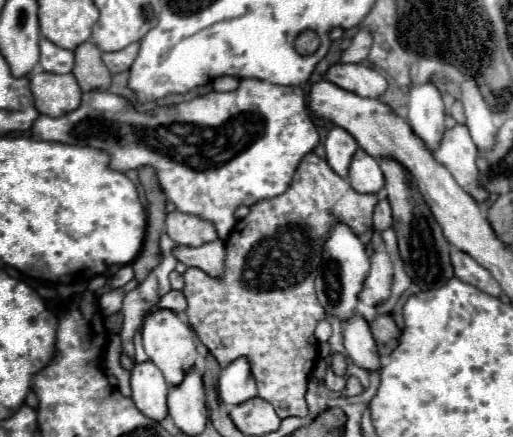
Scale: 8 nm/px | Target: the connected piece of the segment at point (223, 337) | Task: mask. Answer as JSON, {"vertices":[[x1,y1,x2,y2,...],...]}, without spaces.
{"vertices":[[314,152,306,154,292,178,292,184,290,188,280,194,280,196,274,196,274,198,268,198,268,200,260,200,256,204,250,206,250,214,244,218,244,220,238,220,234,230,230,232,230,238,226,242,226,250,228,250,228,256,226,256,226,272,222,278,210,278,206,276,202,270,198,268,188,268,184,272,184,296,188,300,188,310,186,310,186,318,190,322,190,326,194,328,194,332,198,334,198,338,202,340,202,344,210,350,210,354,220,362,222,368,226,368,230,362,234,362,236,358,244,356,254,372,254,378,256,378,256,384,258,384,258,396,266,402,270,402,276,410,276,414,280,418,288,418,288,416,306,416,308,414,308,406,306,406,306,400,304,400,304,394,306,394,306,384,308,384,308,374,312,372,314,368,314,360,318,358,318,340,314,338,314,328,320,320,326,318,326,312,324,308,318,304,318,298,316,298,316,292,314,292,314,272,320,264,320,254,322,254,322,240,326,240,326,232,330,230,330,224,334,224,334,220,342,220,346,222,354,234,364,242,368,244,370,238,372,238,372,212,374,212,374,206,378,202,378,196,376,194,358,194,354,192,354,188,350,188,350,184,340,178,328,164,324,158,316,156]]}

